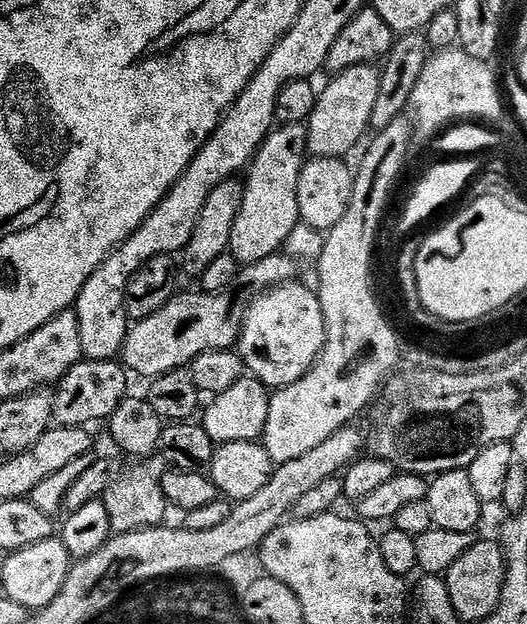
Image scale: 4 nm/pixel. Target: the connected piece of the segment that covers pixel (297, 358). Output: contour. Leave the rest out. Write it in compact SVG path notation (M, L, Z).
M298 283L282 284L255 295L246 321L240 324L236 351L249 375L271 390L292 386L304 378L326 344L324 314L317 291Z

